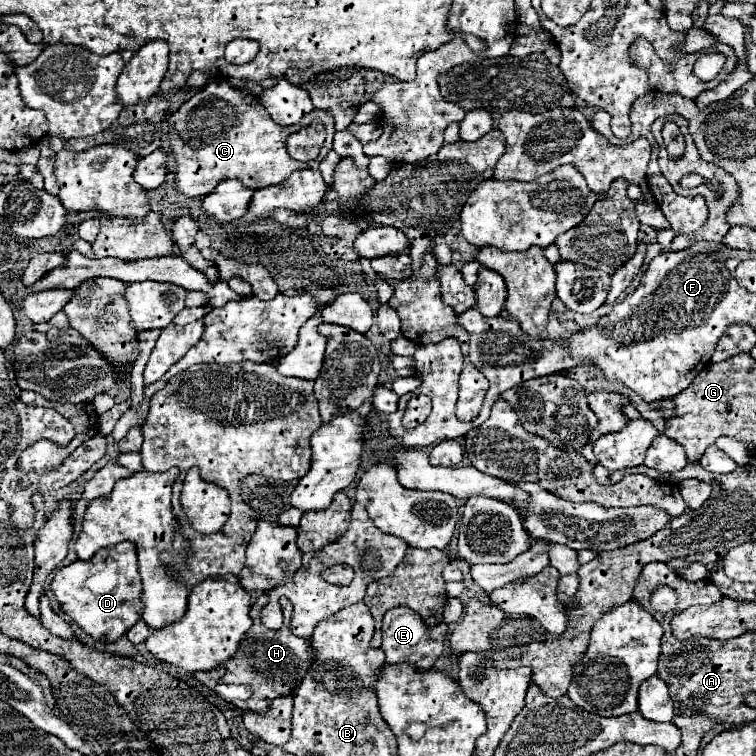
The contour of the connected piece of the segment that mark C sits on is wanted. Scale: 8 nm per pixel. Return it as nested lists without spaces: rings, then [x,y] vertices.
[[[212,81],[168,119],[168,145],[176,159],[176,189],[188,197],[202,197],[214,191],[214,187],[224,179],[238,179],[250,189],[262,189],[282,183],[292,175],[292,171],[318,169],[320,161],[324,161],[332,149],[334,135],[334,117],[326,111],[322,111],[320,117],[326,121],[328,133],[322,155],[316,161],[300,163],[288,155],[286,137],[292,131],[298,131],[302,123],[280,127],[270,119],[270,113],[254,95],[230,87],[226,81]]]

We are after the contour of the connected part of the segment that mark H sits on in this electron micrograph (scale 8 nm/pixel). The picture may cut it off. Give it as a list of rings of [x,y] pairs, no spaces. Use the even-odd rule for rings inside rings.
[[[262,595],[250,611],[252,627],[246,631],[238,651],[234,657],[230,657],[222,667],[216,667],[214,671],[198,671],[194,677],[204,683],[208,689],[218,693],[228,703],[236,705],[242,711],[256,711],[264,713],[272,699],[288,695],[294,691],[294,687],[300,685],[302,677],[306,675],[306,669],[312,665],[312,647],[310,641],[300,639],[290,633],[288,627],[280,627],[278,631],[272,631],[264,625],[260,625],[260,609],[268,603],[268,597]],[[226,683],[230,685],[246,685],[250,691],[226,691]]]

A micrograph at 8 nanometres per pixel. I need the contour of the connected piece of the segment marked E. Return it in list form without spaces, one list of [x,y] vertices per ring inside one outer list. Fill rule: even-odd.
[[[392,609],[384,615],[382,625],[382,649],[386,653],[386,663],[402,663],[408,661],[420,669],[432,667],[436,659],[444,653],[444,641],[448,635],[448,625],[440,623],[438,627],[426,627],[420,615],[408,609]]]

